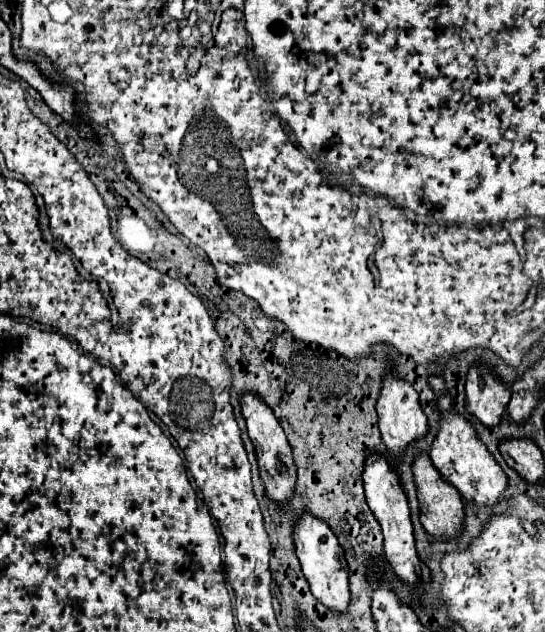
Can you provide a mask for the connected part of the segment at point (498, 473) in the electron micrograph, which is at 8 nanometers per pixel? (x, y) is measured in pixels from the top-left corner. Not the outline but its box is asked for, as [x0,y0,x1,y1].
[429,376,509,506]

